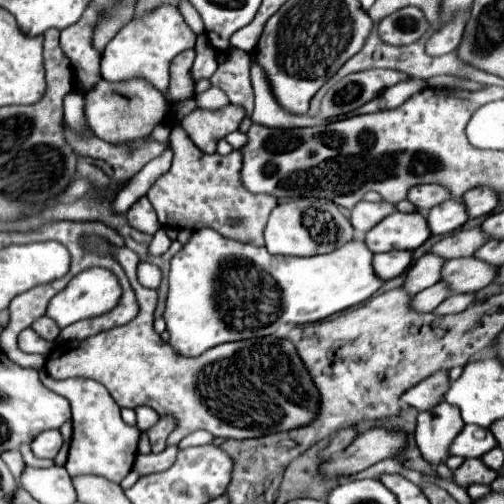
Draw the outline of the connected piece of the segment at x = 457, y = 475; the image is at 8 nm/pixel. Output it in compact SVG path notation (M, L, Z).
M465 459L465 463L453 471L453 483L459 487L469 487L471 483L491 485L491 481L495 477L497 477L497 473L487 469L481 463L481 459Z

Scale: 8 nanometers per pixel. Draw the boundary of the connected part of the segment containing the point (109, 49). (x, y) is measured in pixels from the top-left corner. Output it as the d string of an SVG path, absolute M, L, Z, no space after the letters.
M163 3L141 17L133 17L107 43L100 62L101 76L108 81L129 80L133 76L142 76L149 83L157 83L159 91L167 91L169 89L169 61L185 49L195 49L195 39L197 35L185 25L179 9L175 5Z

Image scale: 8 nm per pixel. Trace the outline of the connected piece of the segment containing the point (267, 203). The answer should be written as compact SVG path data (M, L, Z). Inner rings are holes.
M180 125L172 129L169 143L174 152L171 168L155 181L155 185L147 193L161 225L175 229L189 227L193 231L211 227L227 239L263 245L263 229L269 213L277 205L277 199L271 195L253 195L243 189L239 179L243 163L241 153L233 151L227 157L219 153L201 153L201 149L195 147ZM231 219L239 219L239 223L231 225Z

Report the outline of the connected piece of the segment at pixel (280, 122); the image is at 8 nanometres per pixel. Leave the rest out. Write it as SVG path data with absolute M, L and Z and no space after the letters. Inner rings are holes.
M255 63L251 65L251 81L255 89L255 109L251 121L257 125L269 125L271 129L293 129L293 127L313 127L319 125L317 117L291 115L279 107L269 89L267 77Z

